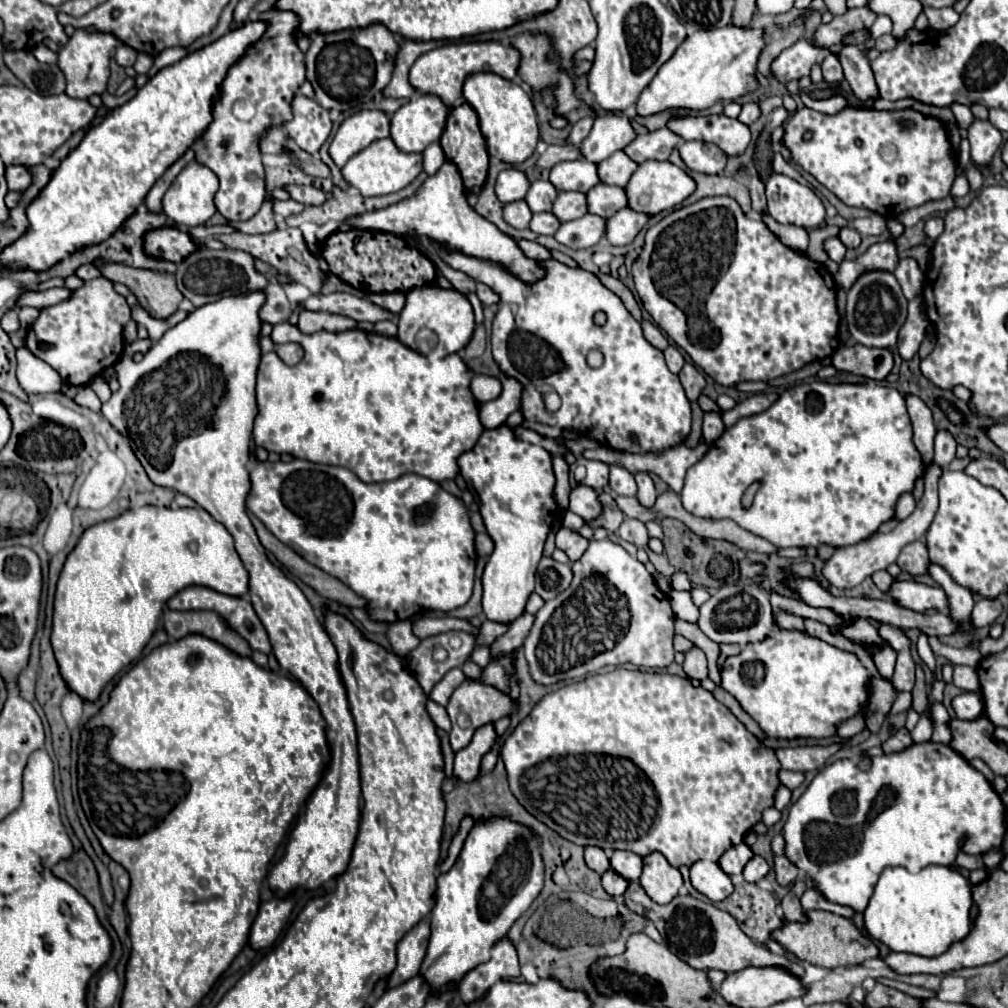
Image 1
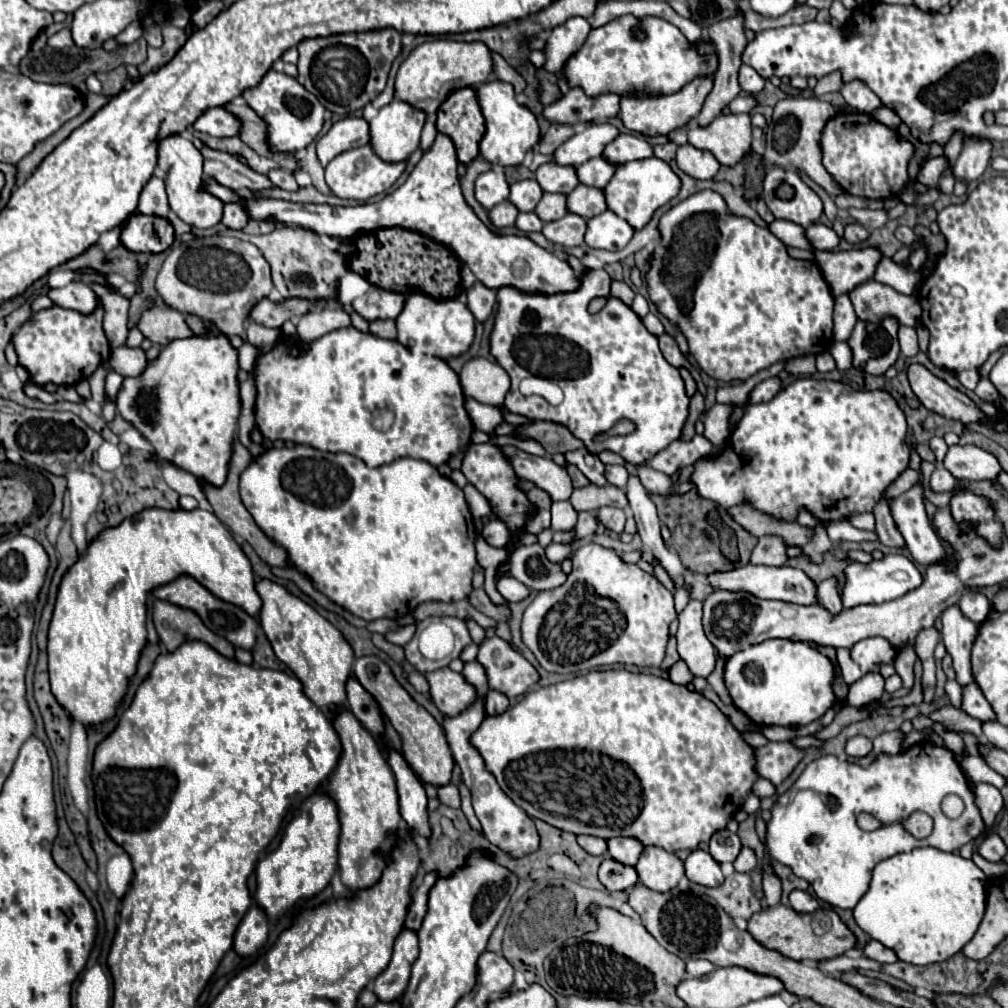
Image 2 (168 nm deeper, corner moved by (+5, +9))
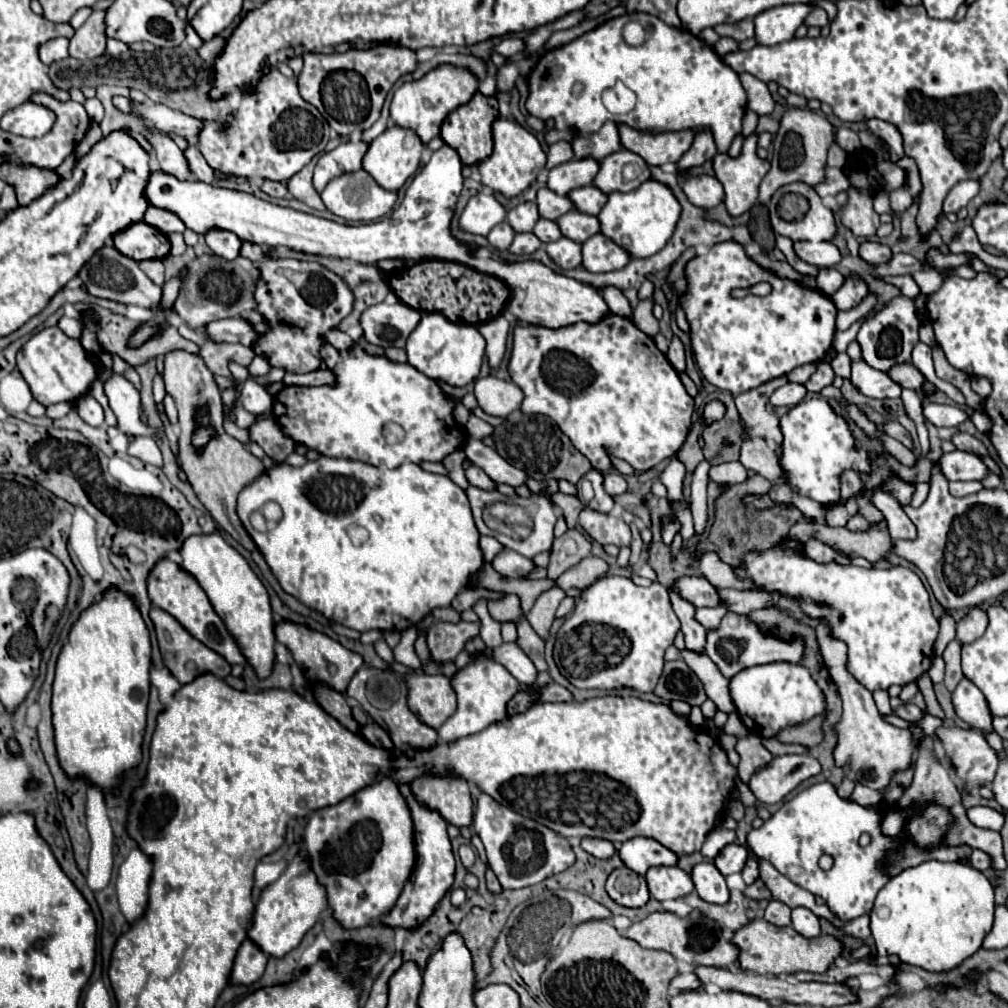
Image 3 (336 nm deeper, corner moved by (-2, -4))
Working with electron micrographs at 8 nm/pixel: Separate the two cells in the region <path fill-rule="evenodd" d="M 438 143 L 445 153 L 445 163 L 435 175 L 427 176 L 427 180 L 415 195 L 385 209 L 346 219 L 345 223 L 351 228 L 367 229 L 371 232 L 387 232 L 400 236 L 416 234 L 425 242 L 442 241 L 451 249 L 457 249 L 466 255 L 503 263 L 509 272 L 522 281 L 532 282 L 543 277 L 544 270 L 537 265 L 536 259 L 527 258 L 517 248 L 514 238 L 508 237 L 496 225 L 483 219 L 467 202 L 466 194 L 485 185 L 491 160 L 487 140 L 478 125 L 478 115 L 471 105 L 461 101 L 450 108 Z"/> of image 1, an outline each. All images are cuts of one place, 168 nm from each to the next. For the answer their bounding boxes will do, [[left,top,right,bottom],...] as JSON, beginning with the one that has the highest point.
[[439,101,491,194],[346,160,544,282]]

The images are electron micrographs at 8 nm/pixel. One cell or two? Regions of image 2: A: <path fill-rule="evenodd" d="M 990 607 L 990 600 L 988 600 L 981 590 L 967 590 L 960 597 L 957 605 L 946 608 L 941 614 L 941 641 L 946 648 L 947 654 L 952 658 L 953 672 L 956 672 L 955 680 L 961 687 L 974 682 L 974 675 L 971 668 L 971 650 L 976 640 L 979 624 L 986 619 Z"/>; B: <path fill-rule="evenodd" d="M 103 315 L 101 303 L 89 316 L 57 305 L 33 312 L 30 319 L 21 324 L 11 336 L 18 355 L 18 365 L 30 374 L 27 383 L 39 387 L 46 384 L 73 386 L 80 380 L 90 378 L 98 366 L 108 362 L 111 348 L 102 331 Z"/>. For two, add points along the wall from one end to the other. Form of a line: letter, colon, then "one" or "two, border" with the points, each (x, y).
A: two, border (957, 605), (971, 621), (978, 625)
B: one

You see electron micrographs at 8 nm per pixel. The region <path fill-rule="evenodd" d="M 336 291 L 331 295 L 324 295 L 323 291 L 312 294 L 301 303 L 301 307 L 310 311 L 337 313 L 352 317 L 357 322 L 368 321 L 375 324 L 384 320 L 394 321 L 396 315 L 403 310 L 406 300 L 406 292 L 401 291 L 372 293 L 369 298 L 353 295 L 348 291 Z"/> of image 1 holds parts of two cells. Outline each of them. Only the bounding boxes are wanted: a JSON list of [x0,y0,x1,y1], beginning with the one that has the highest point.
[[301,291,396,324],[369,291,406,316]]

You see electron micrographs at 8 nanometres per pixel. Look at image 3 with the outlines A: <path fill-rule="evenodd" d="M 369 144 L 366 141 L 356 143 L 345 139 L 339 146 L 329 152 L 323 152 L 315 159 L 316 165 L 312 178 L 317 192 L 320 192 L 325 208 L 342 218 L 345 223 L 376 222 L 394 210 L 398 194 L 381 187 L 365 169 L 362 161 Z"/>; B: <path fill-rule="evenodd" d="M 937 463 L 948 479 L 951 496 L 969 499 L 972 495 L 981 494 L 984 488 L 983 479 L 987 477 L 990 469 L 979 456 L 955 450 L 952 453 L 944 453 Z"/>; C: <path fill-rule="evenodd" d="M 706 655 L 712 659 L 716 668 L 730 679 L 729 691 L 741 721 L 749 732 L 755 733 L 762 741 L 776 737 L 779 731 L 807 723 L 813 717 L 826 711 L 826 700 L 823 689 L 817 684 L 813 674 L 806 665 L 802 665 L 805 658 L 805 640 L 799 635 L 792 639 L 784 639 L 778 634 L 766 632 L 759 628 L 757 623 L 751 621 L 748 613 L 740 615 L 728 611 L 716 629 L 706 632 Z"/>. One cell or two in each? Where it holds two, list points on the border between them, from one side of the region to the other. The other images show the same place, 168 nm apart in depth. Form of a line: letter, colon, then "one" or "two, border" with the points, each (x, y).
A: two, border (361, 169), (343, 172), (335, 176), (321, 192)
B: two, border (948, 482), (951, 480), (978, 480), (981, 482)
C: two, border (801, 664), (785, 660), (754, 664), (739, 670), (730, 680)

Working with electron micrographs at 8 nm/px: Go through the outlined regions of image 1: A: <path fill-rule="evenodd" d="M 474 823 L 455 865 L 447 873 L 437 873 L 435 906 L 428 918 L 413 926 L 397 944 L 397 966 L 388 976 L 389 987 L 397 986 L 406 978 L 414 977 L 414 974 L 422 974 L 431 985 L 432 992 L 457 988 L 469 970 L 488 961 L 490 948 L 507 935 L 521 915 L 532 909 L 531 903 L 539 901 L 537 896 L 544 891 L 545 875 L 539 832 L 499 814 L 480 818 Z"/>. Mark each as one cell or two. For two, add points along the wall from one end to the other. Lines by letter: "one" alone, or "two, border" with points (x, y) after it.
A: two, border (427, 918), (430, 924), (430, 935), (426, 952), (419, 967), (420, 973)

